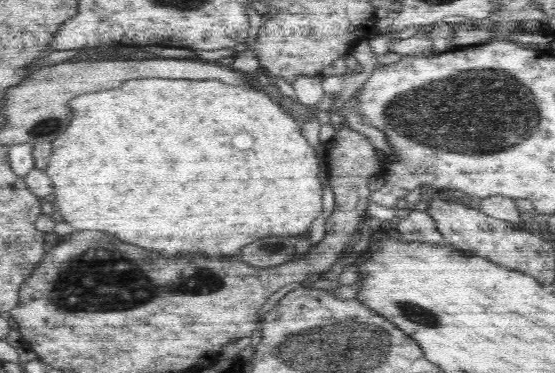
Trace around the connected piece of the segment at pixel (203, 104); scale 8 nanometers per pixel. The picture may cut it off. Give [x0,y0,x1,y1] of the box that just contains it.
[45,80,323,258]

